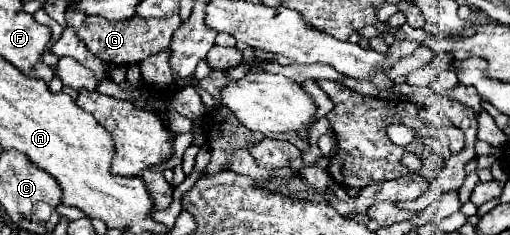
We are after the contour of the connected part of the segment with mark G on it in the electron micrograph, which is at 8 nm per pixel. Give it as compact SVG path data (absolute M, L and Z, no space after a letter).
M86 16L84 24L78 28L78 36L88 46L88 50L98 56L110 68L140 64L144 58L168 50L172 34L180 28L180 16L170 18L140 18L130 20L106 20L102 16Z

